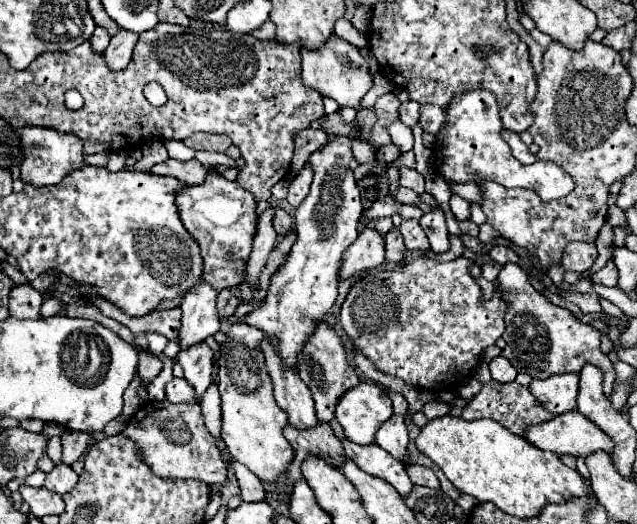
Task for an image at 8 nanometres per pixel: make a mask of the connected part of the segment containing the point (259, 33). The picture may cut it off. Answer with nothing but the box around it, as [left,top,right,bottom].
[251,21,275,39]

